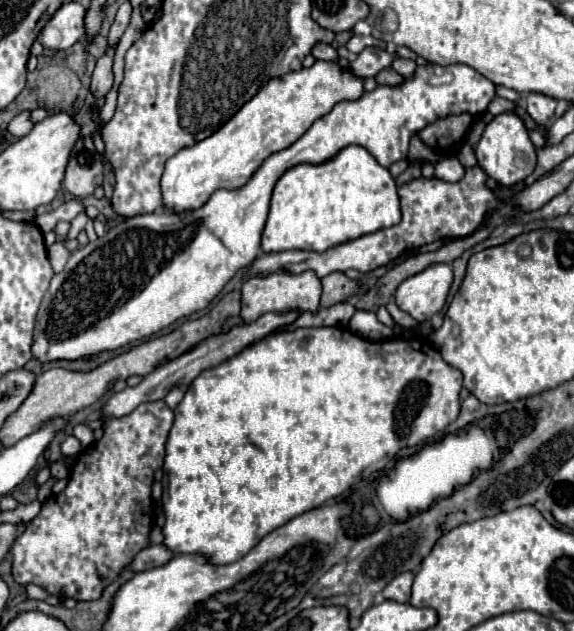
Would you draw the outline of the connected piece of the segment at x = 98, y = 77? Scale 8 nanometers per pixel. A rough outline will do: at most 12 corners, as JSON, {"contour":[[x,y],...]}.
{"contour":[[108,46],[92,72],[92,94],[100,100],[114,82],[116,46]]}

